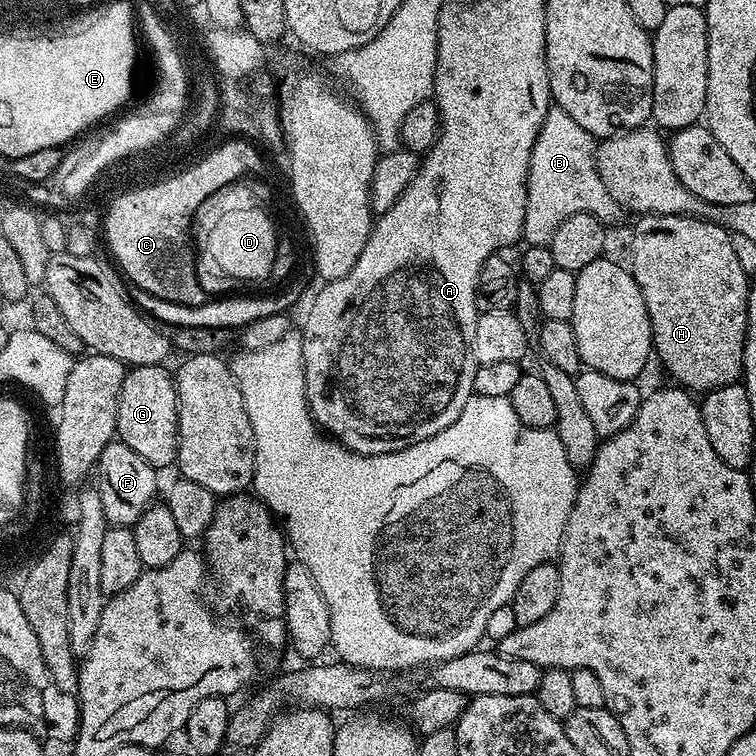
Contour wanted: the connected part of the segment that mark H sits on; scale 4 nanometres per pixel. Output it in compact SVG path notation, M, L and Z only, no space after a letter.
M678 214L641 215L640 220L632 228L632 264L630 271L638 282L638 290L642 290L642 298L646 302L646 310L650 314L652 327L652 347L655 359L664 363L664 368L673 376L675 383L685 390L696 394L707 394L715 388L727 384L735 384L744 375L744 343L748 329L748 290L750 276L738 266L738 258L734 254L734 246L730 246L730 234L722 227L709 220L701 220L698 216L679 216Z

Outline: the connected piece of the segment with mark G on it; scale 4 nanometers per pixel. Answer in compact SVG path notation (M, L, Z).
M164 364L129 367L118 394L116 436L157 470L171 469L178 454L178 394L173 373L166 369Z

